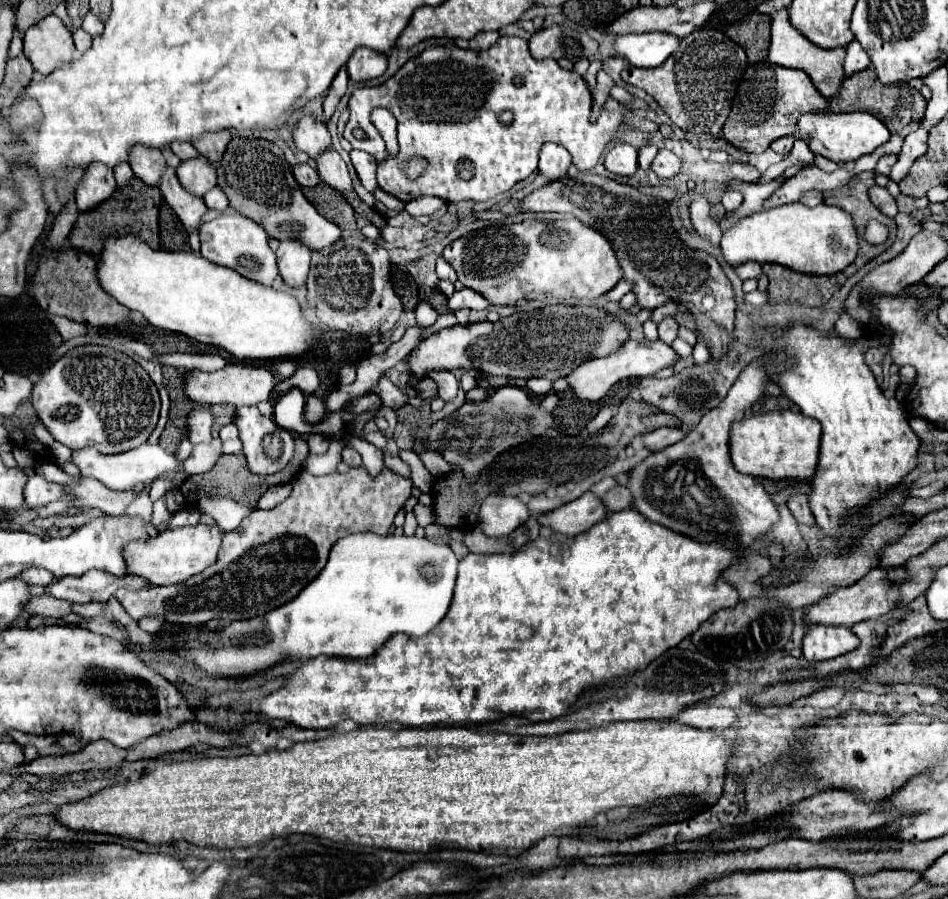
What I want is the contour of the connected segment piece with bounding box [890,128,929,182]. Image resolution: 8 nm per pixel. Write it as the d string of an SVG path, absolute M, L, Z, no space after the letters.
M918 128L918 130L910 132L910 134L904 138L902 152L900 152L900 156L898 156L898 162L896 162L896 166L892 168L892 172L890 172L890 178L892 178L894 182L900 182L900 180L908 174L912 162L928 150L928 144L926 144L928 135L929 132Z

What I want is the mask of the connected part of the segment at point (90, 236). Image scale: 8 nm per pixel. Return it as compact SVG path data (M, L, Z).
M134 176L126 186L118 188L112 194L112 198L104 200L102 204L98 204L92 210L86 210L86 212L78 214L74 230L70 232L70 238L68 238L70 244L74 248L98 258L106 238L124 236L124 234L130 232L130 234L136 234L138 238L142 238L148 246L158 248L158 210L160 210L160 206L152 196L162 196L162 194L156 186L142 184L142 180Z

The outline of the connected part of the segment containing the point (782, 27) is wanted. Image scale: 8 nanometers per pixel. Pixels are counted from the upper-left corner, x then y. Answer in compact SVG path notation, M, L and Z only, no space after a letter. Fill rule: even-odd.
M780 10L772 16L772 44L770 44L770 62L780 64L784 68L798 68L804 70L814 86L820 90L820 94L824 98L832 98L836 94L836 90L840 88L842 80L844 80L844 56L846 50L844 48L834 48L834 50L824 50L818 48L816 44L812 44L808 38L804 38L788 20L788 10Z

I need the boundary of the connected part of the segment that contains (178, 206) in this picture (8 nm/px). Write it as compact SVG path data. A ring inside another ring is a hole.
M166 166L166 172L162 174L162 182L160 182L160 190L166 198L166 202L170 204L170 208L178 214L178 218L182 220L182 224L186 226L186 230L196 230L200 226L200 218L202 214L208 210L204 200L182 190L176 170Z

